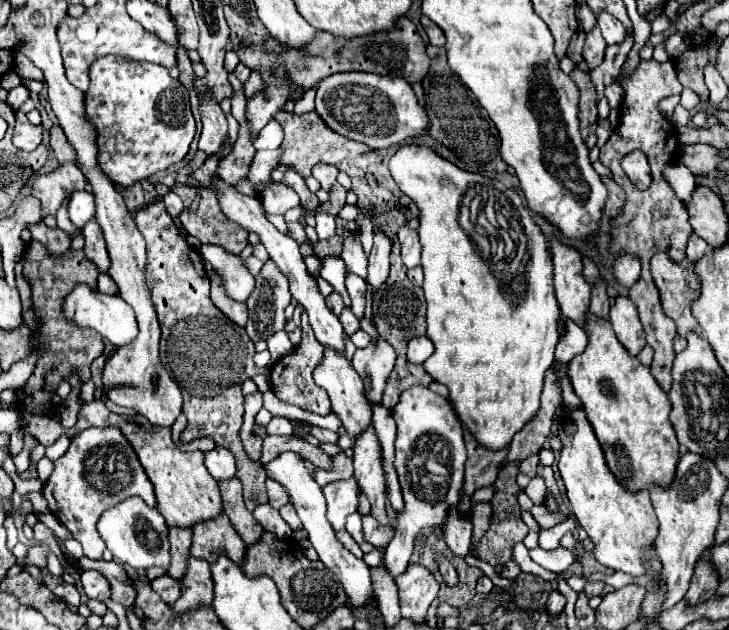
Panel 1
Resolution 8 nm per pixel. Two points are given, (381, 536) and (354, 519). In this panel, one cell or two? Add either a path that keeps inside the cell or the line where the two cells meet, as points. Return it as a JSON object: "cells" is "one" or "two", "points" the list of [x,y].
{"cells":"two","points":[[363,516],[363,539],[367,543],[369,543],[369,545],[371,545],[372,548]]}

